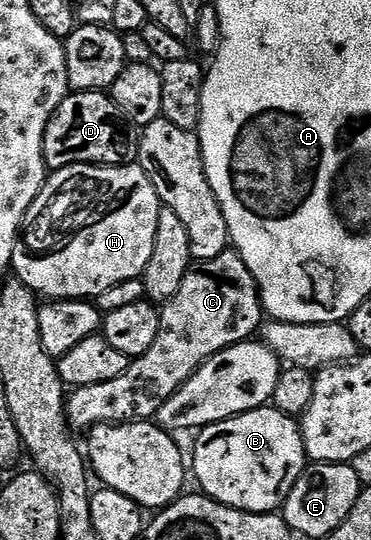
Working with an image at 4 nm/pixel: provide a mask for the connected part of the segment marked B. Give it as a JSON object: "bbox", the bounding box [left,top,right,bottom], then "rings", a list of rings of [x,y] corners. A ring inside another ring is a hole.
{"bbox":[191,404,307,514],"rings":[[[272,404],[204,427],[196,438],[193,458],[191,454],[191,474],[192,477],[193,474],[197,477],[197,482],[201,485],[198,486],[200,493],[206,498],[215,499],[219,504],[236,510],[246,510],[252,514],[271,514],[280,511],[284,507],[285,498],[291,492],[291,488],[295,488],[299,476],[307,465],[298,419],[287,417]]]}

